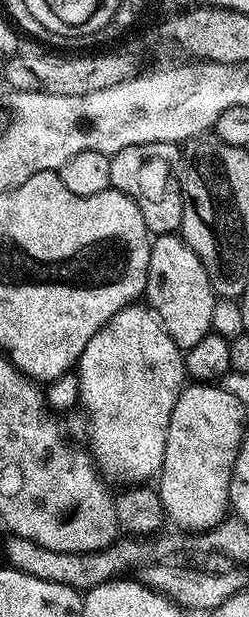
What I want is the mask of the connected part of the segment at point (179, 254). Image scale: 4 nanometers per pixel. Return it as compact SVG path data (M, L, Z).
M178 234L160 235L151 244L147 274L146 306L158 315L163 328L181 349L197 345L211 330L213 305L217 296L205 273L205 265Z

